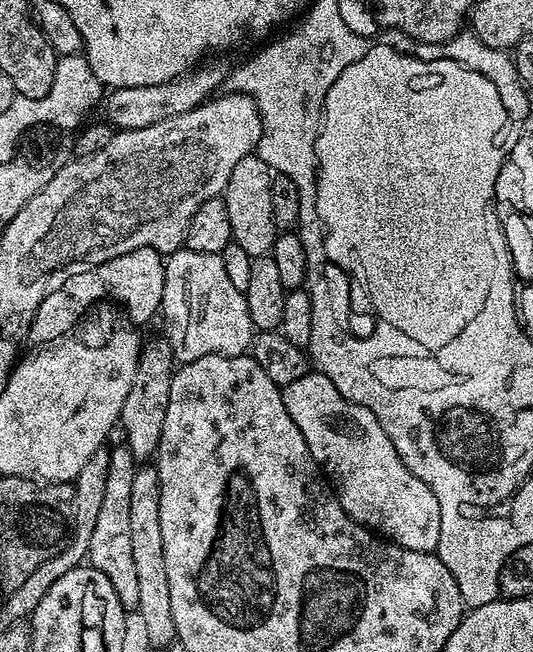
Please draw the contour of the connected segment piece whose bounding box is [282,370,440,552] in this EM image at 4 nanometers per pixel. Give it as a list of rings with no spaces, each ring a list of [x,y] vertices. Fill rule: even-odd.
[[[309,370],[298,382],[283,385],[286,414],[294,418],[294,426],[302,430],[302,438],[306,438],[306,446],[310,446],[310,454],[319,462],[326,473],[336,496],[340,499],[342,510],[354,518],[354,522],[372,529],[381,537],[402,546],[406,550],[419,552],[436,552],[439,546],[439,506],[438,498],[434,498],[434,490],[422,482],[402,462],[398,450],[394,450],[394,442],[390,442],[388,432],[382,430],[382,422],[366,406],[358,406],[342,394],[324,376],[323,371]]]

